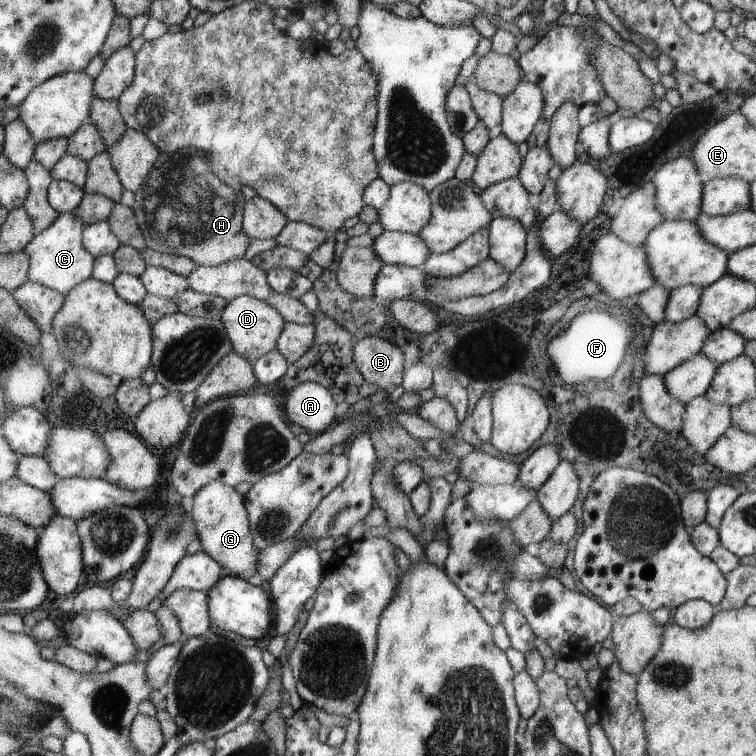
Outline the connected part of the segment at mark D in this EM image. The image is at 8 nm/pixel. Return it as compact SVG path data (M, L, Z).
M245 295L227 302L220 320L227 330L227 336L231 340L234 351L238 355L242 355L244 359L250 360L253 365L268 352L275 350L280 334L286 328L286 320L274 307L266 301L260 301Z

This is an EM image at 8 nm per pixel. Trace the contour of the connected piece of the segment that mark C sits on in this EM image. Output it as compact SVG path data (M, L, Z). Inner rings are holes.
M67 213L59 214L59 218L51 226L40 234L35 234L34 240L26 249L28 258L31 259L28 280L67 296L74 286L91 278L95 268L95 256L83 246L83 232L86 228L80 218Z

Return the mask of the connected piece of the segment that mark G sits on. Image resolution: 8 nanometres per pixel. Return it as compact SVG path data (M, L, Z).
M220 480L210 482L204 489L196 492L190 514L196 524L203 552L208 552L216 562L220 562L220 566L226 568L230 575L246 580L253 586L264 584L262 578L256 574L259 550L254 544L255 538L252 538L246 499L234 487L227 486Z

